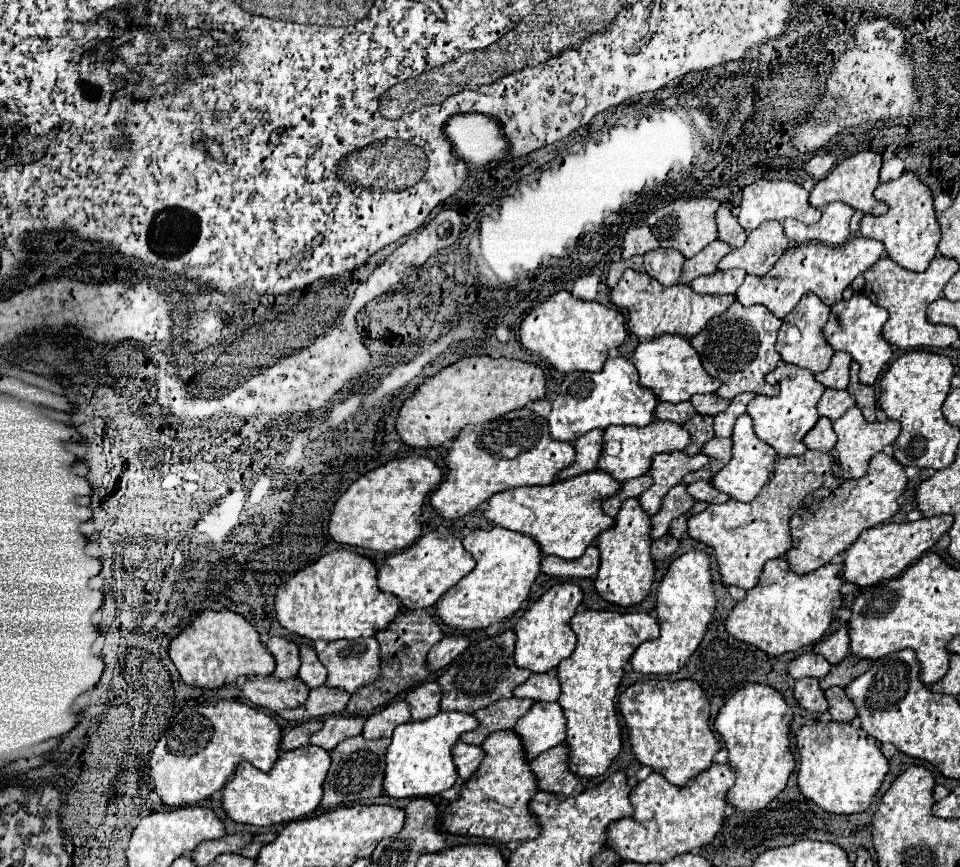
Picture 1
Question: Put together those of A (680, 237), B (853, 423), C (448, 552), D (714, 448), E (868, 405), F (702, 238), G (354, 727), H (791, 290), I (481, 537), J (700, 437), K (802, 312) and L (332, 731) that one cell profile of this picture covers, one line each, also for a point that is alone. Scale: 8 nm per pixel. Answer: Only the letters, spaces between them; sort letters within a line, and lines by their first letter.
A F
B
C
D
E
G L
H
I
J
K

